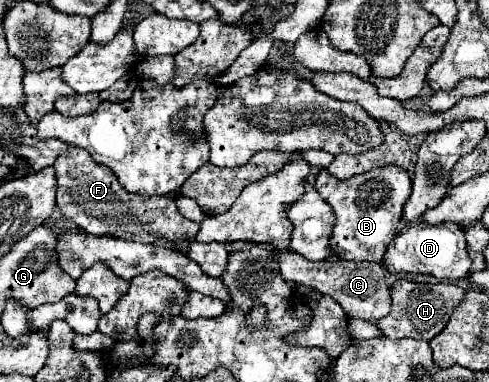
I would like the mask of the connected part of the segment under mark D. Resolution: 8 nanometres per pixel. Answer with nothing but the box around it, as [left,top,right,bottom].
[385,223,471,279]

